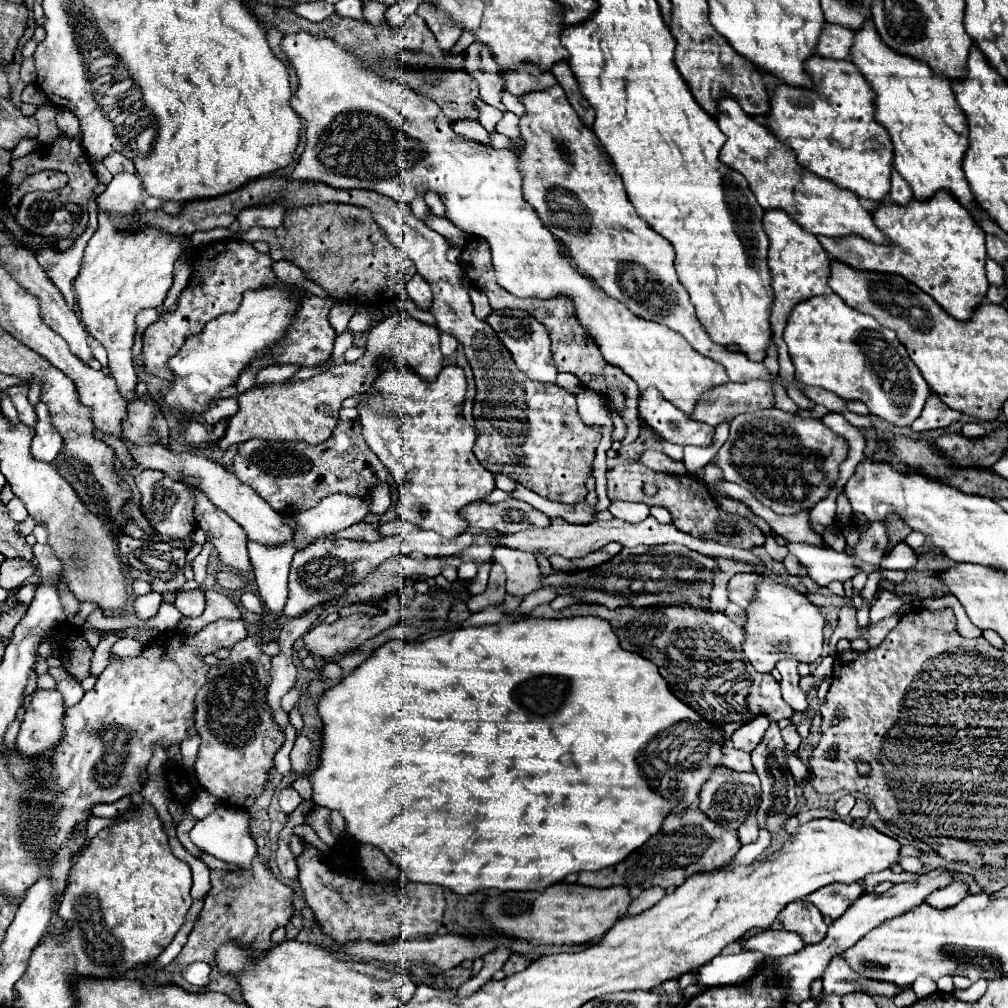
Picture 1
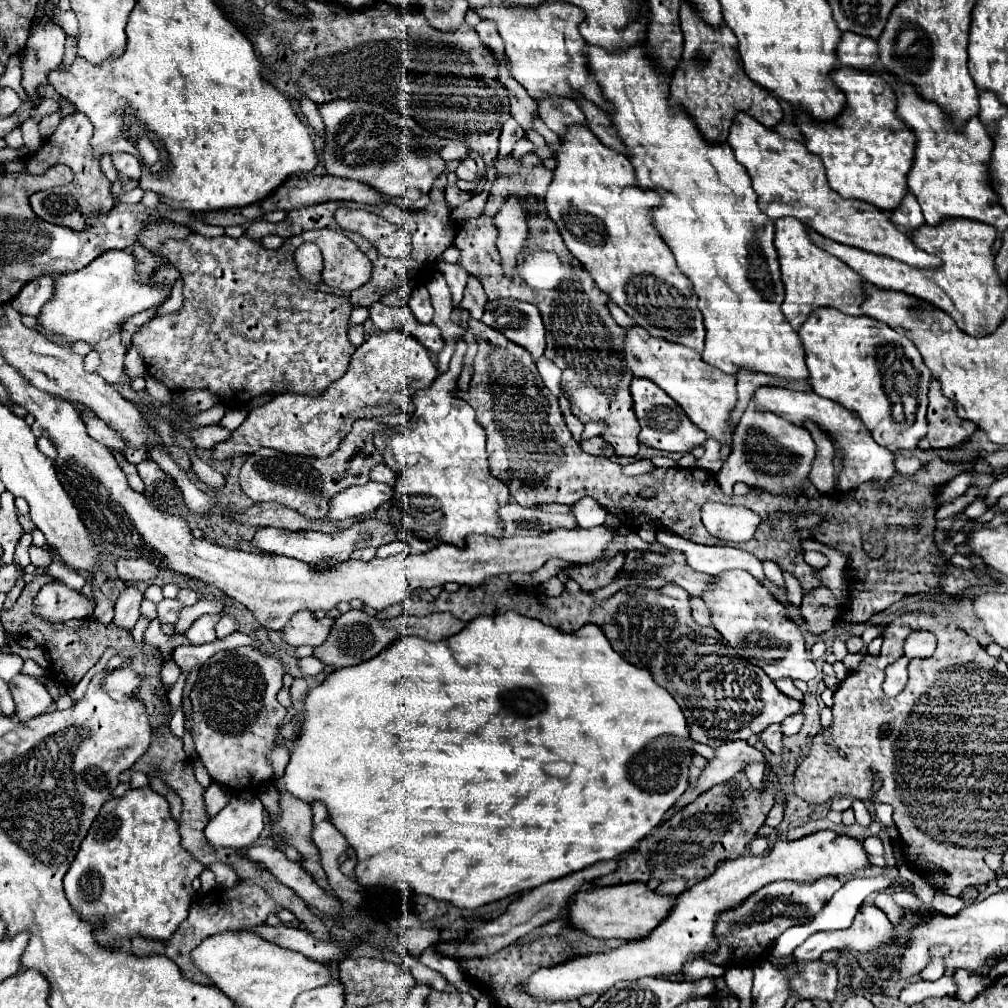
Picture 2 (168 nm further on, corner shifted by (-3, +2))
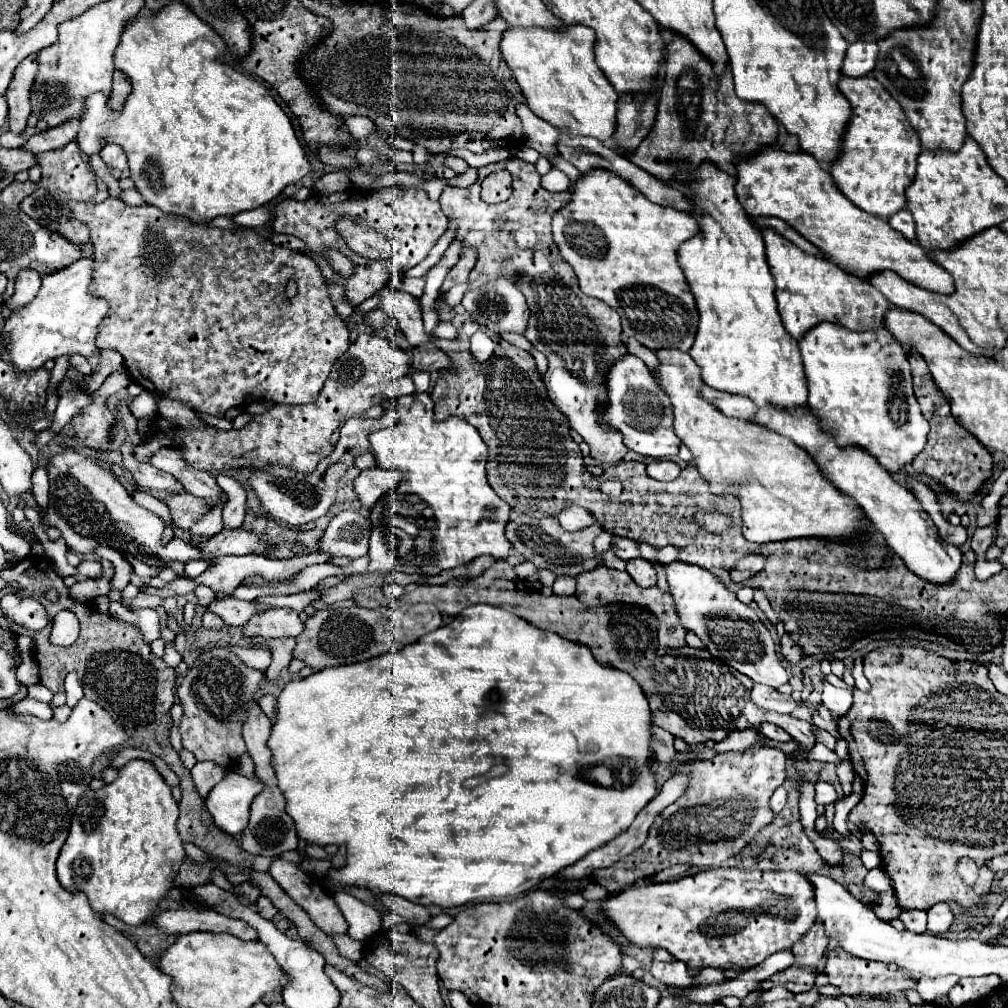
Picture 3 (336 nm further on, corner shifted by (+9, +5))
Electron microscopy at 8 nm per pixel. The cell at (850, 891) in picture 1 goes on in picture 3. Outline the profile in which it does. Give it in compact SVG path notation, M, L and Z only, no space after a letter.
M734 867L708 869L696 875L686 875L670 883L650 883L642 887L628 887L612 893L600 901L604 917L638 947L662 947L676 959L684 961L688 969L716 967L742 971L762 963L768 955L792 947L816 921L814 885L806 875L794 871L746 871Z

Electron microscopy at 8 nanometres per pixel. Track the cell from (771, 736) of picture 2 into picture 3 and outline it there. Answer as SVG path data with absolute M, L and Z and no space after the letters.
M748 727L748 729L734 729L728 733L728 737L720 743L716 743L716 751L724 753L724 751L746 751L752 749L756 743L760 741L760 731L756 727Z

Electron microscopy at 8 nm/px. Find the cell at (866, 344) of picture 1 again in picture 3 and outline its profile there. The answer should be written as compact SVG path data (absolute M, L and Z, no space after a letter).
M822 321L798 339L798 347L808 379L808 405L816 411L816 415L820 415L822 427L834 433L838 445L860 445L876 455L890 473L902 471L902 467L914 459L916 451L922 451L930 431L912 391L908 353L902 345L884 327L870 331L848 331L844 325Z

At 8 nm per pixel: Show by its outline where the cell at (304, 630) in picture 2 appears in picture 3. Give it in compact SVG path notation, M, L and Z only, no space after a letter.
M270 609L260 615L254 615L242 631L246 637L264 639L298 637L304 631L304 623L298 619L298 613L294 609Z

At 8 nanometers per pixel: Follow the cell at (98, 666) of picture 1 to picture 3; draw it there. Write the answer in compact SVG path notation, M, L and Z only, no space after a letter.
M98 547L96 555L106 557L108 561L114 563L116 571L114 571L114 577L110 579L110 589L122 591L122 589L130 583L130 575L132 575L132 567L130 567L130 563L128 563L118 551L114 551L112 547Z

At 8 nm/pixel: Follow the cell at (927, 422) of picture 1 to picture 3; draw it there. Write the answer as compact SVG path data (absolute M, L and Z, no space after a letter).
M916 351L910 353L910 365L912 365L912 377L914 377L914 395L920 403L922 415L930 423L926 447L912 461L914 471L934 477L948 491L952 491L958 499L970 499L980 489L980 485L992 475L990 473L994 467L992 455L988 453L988 449L982 443L978 443L978 439L974 435L970 435L970 431L966 431L962 425L958 425L956 419L950 415L948 401L942 397L942 393L934 385L926 361Z

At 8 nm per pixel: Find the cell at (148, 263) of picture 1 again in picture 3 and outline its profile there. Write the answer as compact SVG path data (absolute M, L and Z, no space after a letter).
M80 259L70 267L42 277L42 287L34 301L14 311L6 319L6 339L10 339L10 363L28 373L42 367L48 359L62 355L82 355L90 359L96 347L100 321L108 315L110 303L90 293L94 259Z

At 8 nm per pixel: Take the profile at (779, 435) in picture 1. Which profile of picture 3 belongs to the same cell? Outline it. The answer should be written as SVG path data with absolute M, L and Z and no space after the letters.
M704 385L702 395L706 395L706 399L710 399L710 403L714 403L714 407L718 407L724 415L738 417L744 421L750 421L756 415L756 403L752 399L748 399L746 395L716 391L708 385Z

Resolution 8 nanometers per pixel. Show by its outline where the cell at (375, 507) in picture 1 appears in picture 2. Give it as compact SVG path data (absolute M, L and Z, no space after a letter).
M378 464L370 470L370 480L376 480L376 482L384 482L384 484L390 484L394 486L396 484L396 476L394 472L386 466L386 464Z

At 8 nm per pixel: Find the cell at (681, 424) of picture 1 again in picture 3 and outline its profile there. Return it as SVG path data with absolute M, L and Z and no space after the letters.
M634 355L622 357L618 363L614 363L614 369L610 369L606 385L610 397L608 397L608 409L602 415L602 423L606 427L622 431L628 449L654 459L678 455L682 441L672 429L670 401L664 395L660 395L654 377L650 369L644 365L644 361L640 361Z

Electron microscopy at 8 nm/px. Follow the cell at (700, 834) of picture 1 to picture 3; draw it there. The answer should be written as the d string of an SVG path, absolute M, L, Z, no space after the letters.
M754 747L748 751L720 753L708 761L694 761L678 771L692 773L692 781L686 793L656 817L644 847L622 859L618 865L594 873L592 879L610 893L678 863L720 867L728 857L738 855L742 847L774 819L768 801L776 787L786 779L786 755L774 747Z

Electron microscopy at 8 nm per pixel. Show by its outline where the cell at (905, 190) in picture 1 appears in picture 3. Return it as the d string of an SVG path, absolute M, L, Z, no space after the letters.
M902 209L902 211L894 213L894 215L888 219L888 223L890 223L894 229L898 229L906 239L912 239L912 241L916 239L914 219L912 219L912 215L910 215L908 209Z

